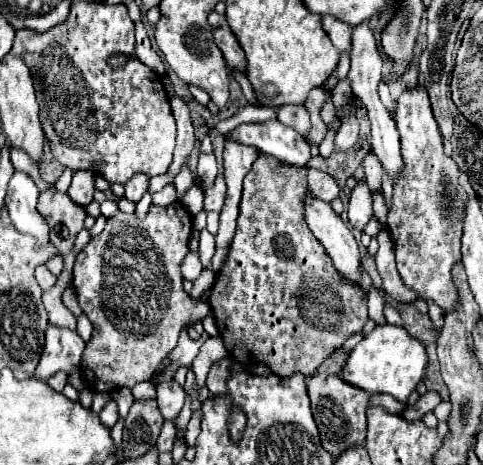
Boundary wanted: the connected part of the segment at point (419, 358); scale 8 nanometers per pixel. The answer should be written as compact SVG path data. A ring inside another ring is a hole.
M386 323L382 327L374 327L374 331L352 349L340 377L368 393L390 393L398 401L406 401L410 393L416 391L418 383L424 381L428 365L426 345L412 337L404 327Z

